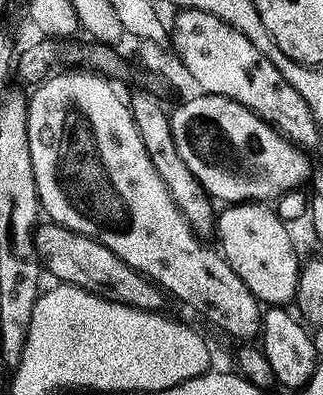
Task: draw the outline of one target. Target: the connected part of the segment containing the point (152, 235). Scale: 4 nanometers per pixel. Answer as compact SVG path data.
M90 69L85 71L62 71L51 74L43 79L33 88L34 96L28 101L27 123L28 123L28 145L32 151L32 169L36 173L36 189L38 190L38 200L42 202L42 211L45 218L51 224L58 224L64 229L72 230L74 233L82 234L86 238L96 239L112 251L120 259L139 274L146 276L151 282L157 284L167 296L179 299L182 303L191 303L200 314L206 315L212 323L219 323L228 334L234 339L244 339L240 341L254 341L262 334L263 325L263 304L248 289L244 281L240 281L238 274L228 265L226 256L219 253L213 246L205 247L201 243L199 232L195 231L185 217L185 213L179 209L176 201L170 195L166 182L156 173L156 165L152 165L152 157L148 157L148 149L144 149L144 141L136 129L134 114L129 109L127 100L121 99L114 92L115 85L109 78L103 78Z

